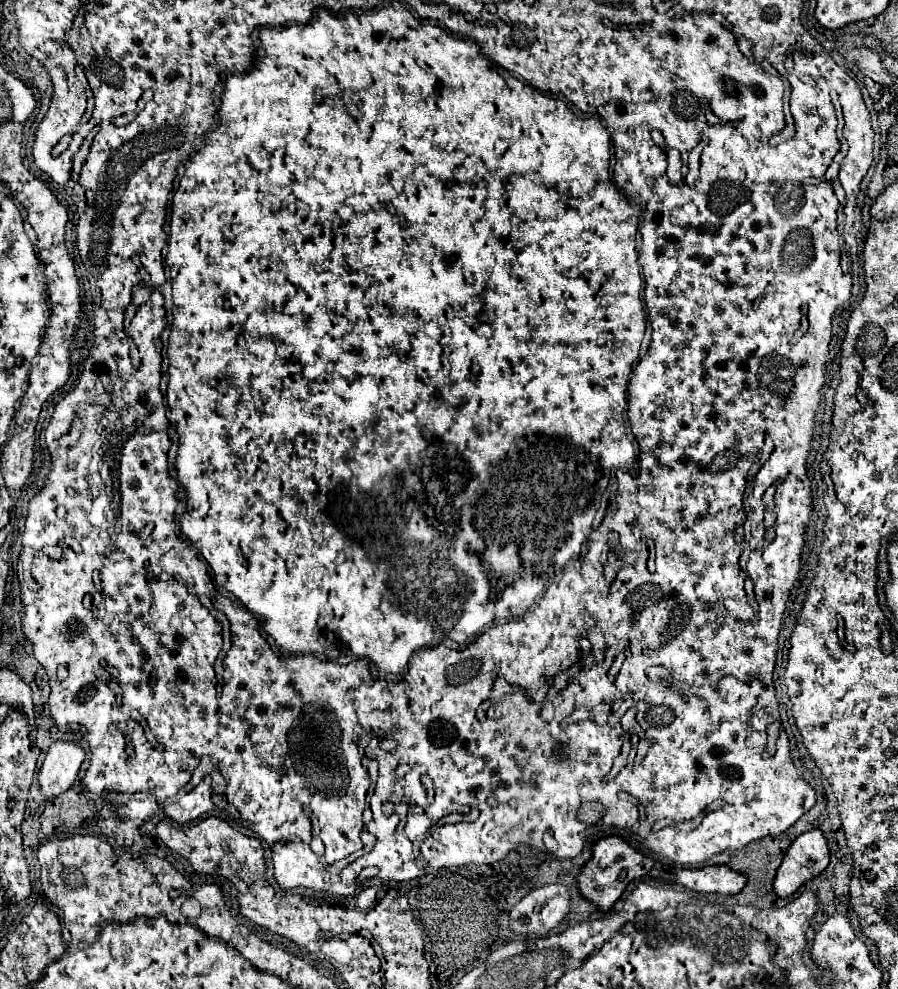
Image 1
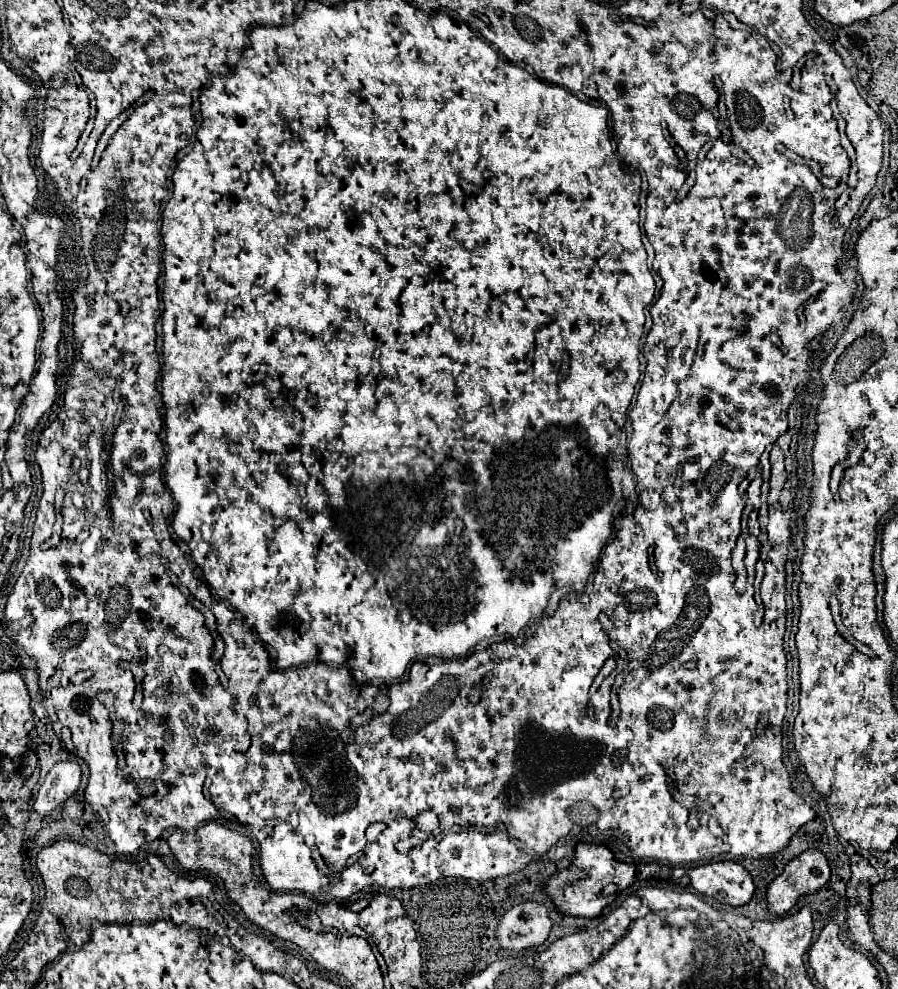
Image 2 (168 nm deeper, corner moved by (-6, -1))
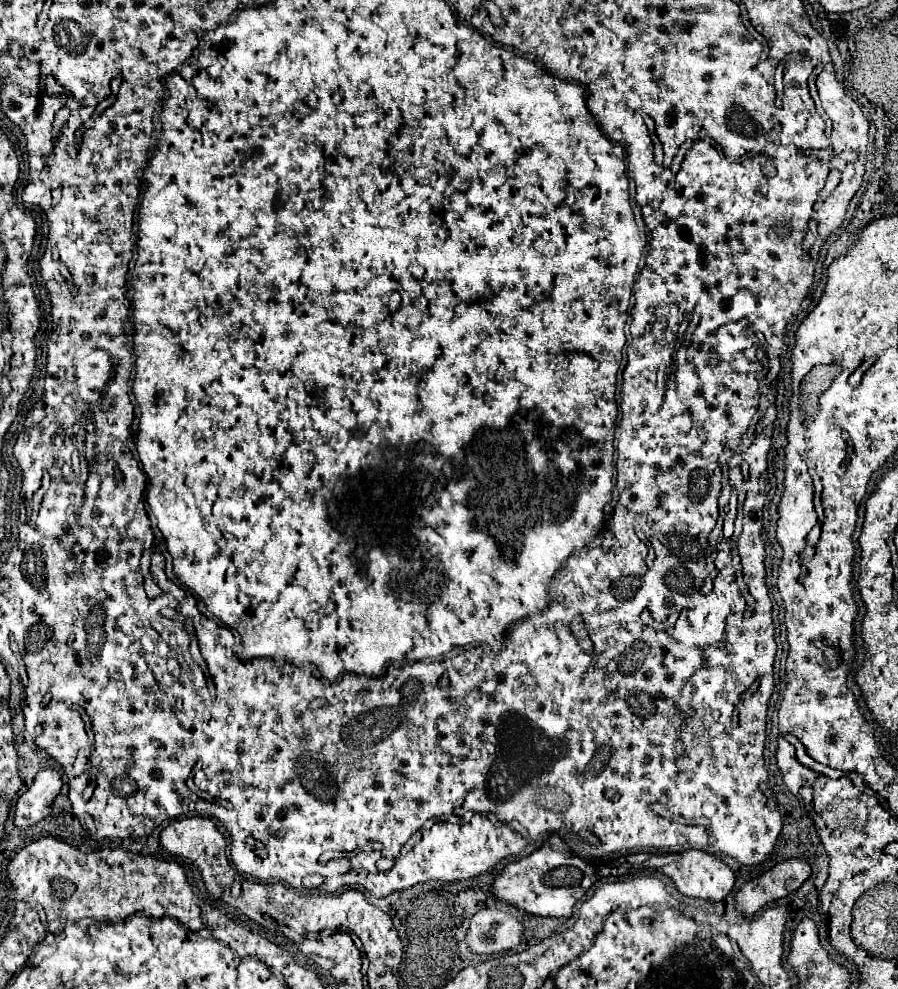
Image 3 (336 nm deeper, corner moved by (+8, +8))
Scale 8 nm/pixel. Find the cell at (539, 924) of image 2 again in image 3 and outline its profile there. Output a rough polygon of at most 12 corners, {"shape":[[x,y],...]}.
{"shape":[[498,908],[472,918],[476,954],[516,948],[522,922]]}

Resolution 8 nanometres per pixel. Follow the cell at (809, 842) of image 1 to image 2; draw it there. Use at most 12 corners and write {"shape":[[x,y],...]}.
{"shape":[[808,849],[766,891],[770,915],[784,915],[830,879],[826,857]]}

